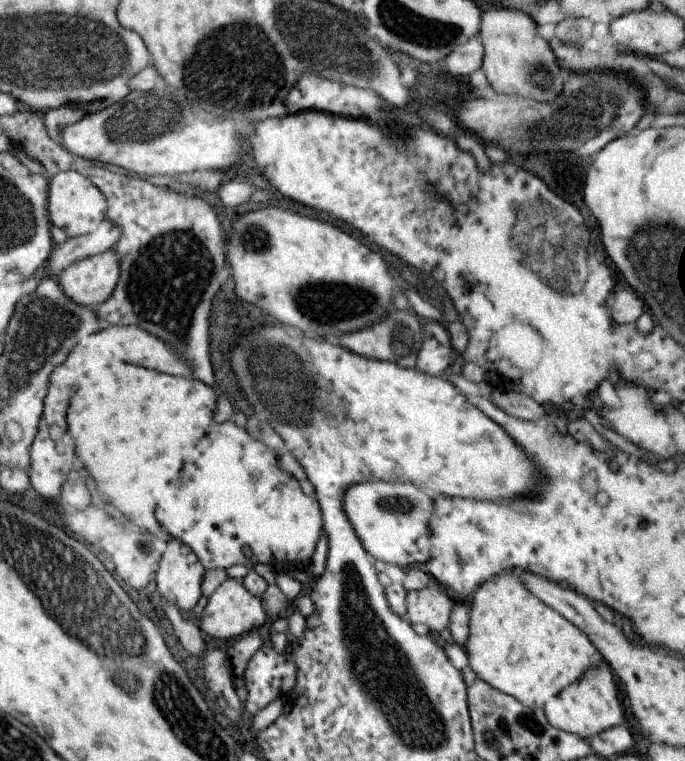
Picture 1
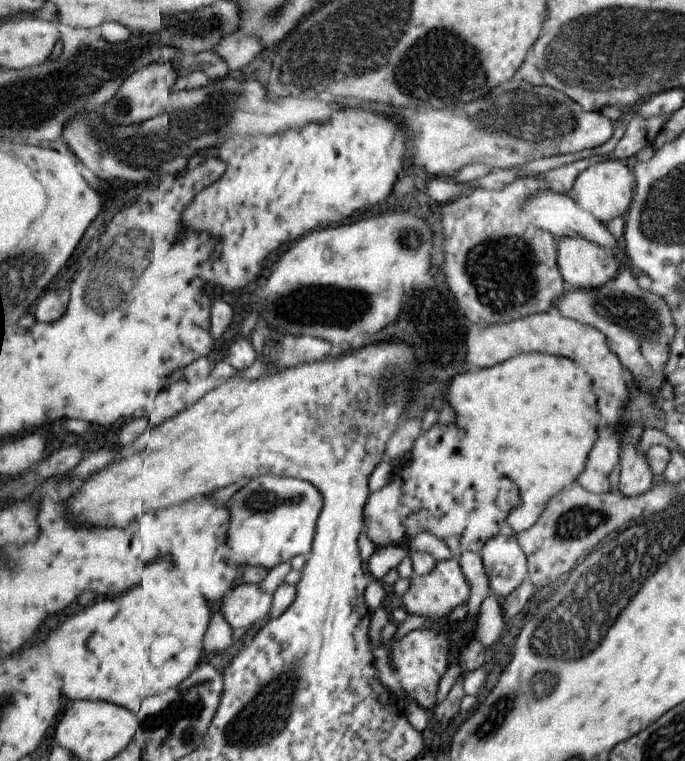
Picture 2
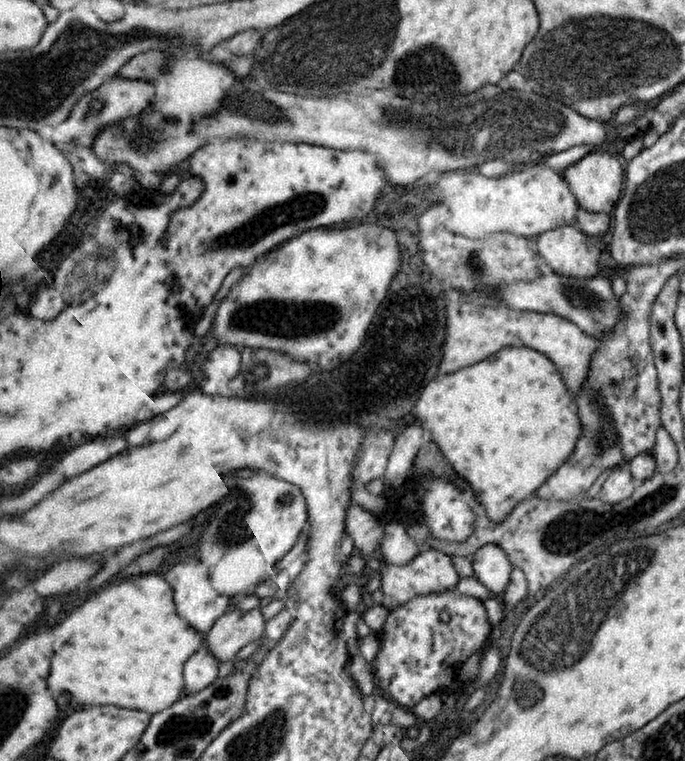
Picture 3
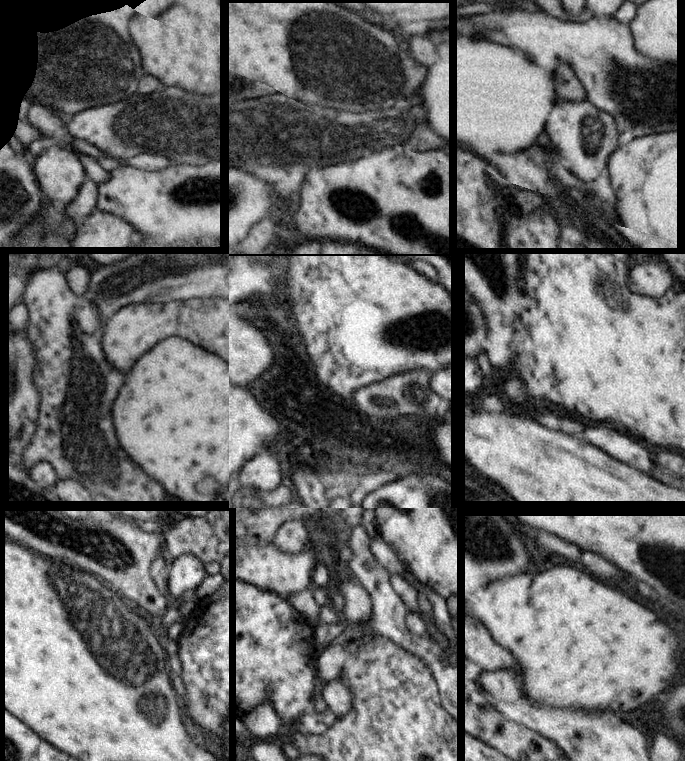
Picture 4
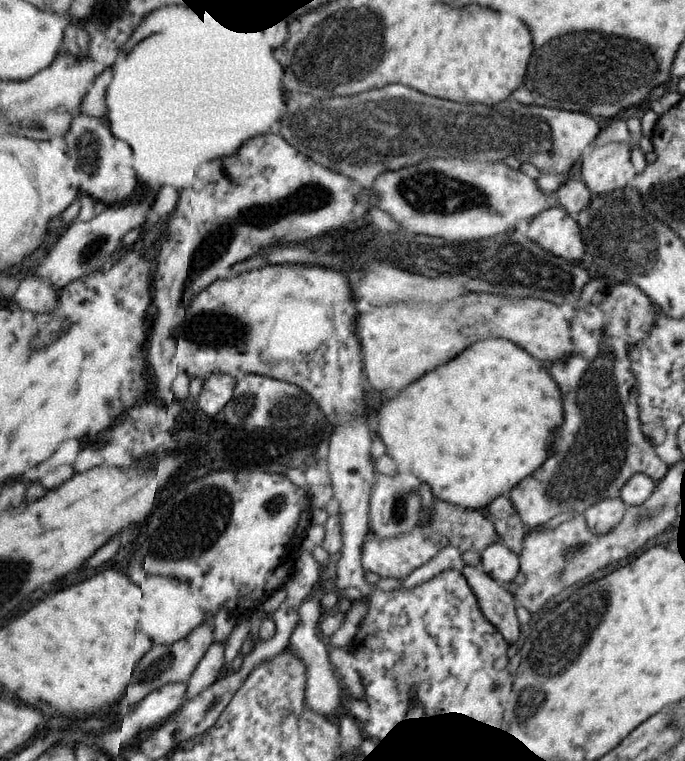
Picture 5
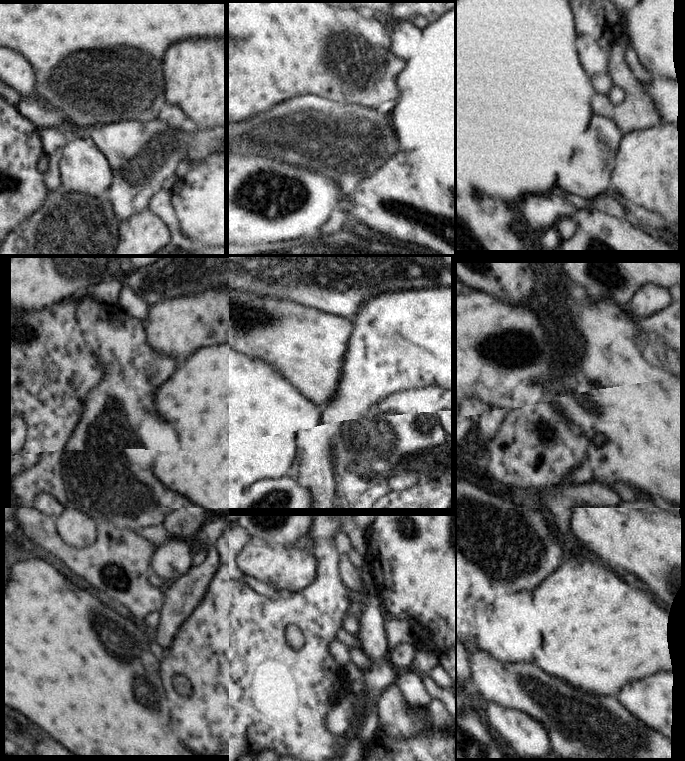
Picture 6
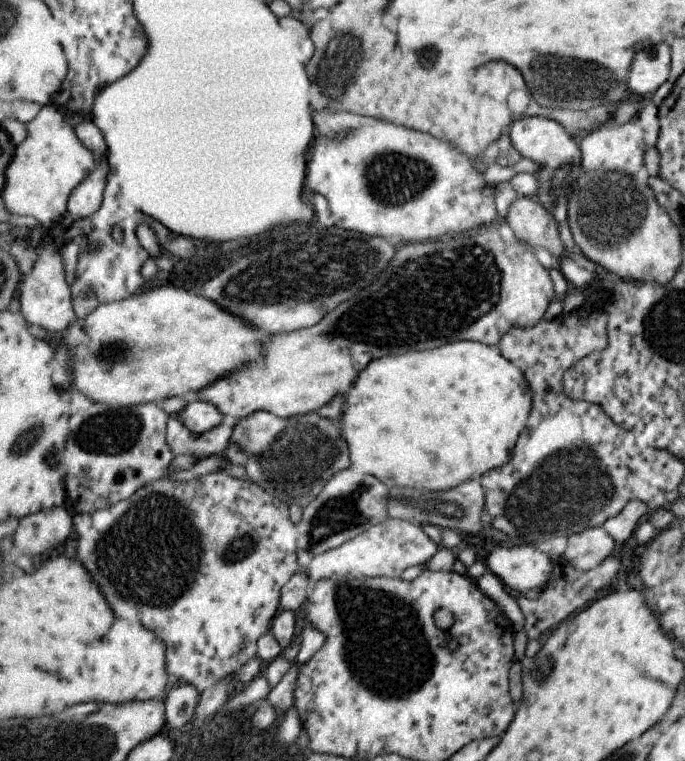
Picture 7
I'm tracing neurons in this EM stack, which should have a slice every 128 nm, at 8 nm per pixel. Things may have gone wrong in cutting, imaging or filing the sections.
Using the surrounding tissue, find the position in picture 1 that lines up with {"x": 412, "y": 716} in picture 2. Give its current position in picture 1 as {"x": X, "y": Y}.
{"x": 272, "y": 725}

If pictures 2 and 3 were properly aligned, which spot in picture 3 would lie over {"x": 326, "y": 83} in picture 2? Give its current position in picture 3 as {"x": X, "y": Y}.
{"x": 319, "y": 84}

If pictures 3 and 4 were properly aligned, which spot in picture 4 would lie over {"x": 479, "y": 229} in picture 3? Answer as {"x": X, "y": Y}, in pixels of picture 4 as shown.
{"x": 181, "y": 226}

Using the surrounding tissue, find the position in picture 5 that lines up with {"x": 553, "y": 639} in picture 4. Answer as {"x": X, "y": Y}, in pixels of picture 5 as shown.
{"x": 129, "y": 643}

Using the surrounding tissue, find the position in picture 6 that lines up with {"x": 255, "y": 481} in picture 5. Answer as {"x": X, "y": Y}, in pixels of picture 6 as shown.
{"x": 413, "y": 492}

